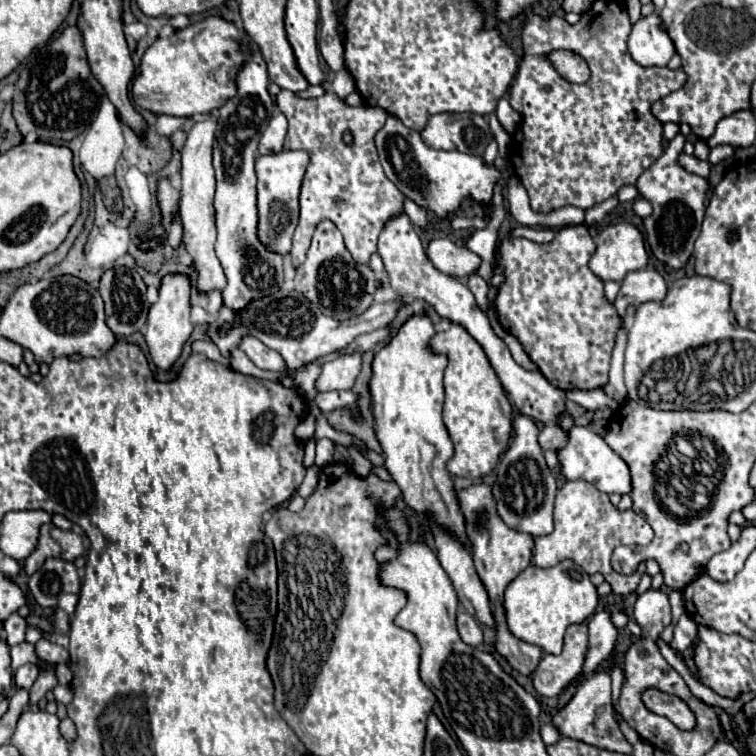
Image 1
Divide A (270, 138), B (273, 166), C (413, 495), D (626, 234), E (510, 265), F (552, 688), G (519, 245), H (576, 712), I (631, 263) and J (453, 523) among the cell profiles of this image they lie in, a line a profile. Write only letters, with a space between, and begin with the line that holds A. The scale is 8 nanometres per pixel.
A
B
C J
D I
E G
F
H

